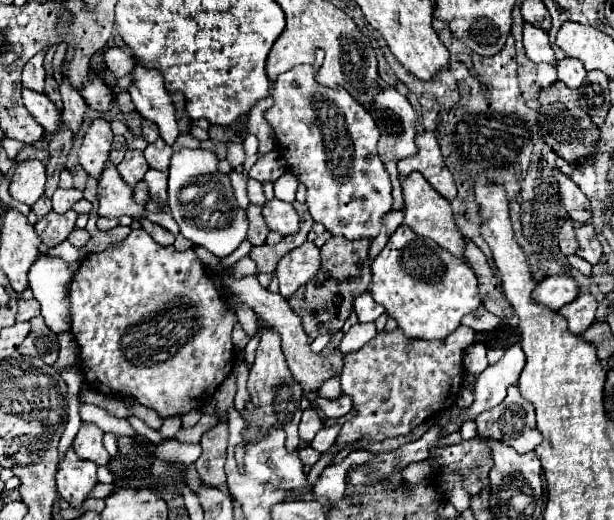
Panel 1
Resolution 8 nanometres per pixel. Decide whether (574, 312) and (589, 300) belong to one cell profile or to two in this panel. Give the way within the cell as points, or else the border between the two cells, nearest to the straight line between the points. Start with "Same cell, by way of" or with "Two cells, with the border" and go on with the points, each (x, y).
Same cell, by way of (572, 310)

